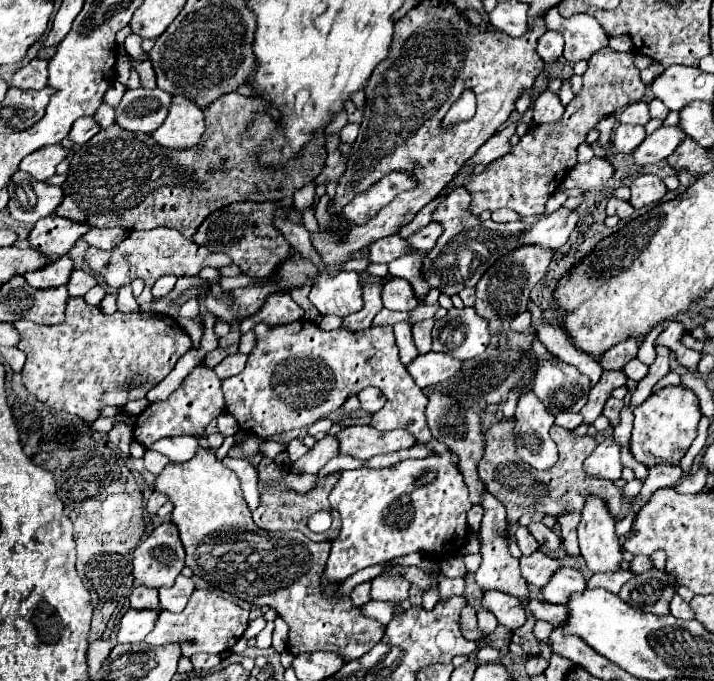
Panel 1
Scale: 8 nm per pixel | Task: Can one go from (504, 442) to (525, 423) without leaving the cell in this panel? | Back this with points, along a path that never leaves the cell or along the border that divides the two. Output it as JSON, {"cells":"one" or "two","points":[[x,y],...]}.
{"cells":"two","points":[[514,418],[514,437],[516,455],[519,455],[520,459],[524,461],[525,464],[529,465],[529,468],[534,469]]}

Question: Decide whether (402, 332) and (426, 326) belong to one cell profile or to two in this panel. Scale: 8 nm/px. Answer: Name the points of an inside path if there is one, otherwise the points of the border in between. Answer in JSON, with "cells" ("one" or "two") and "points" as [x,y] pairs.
{"cells":"two","points":[[411,326],[414,343],[416,344],[419,354]]}

